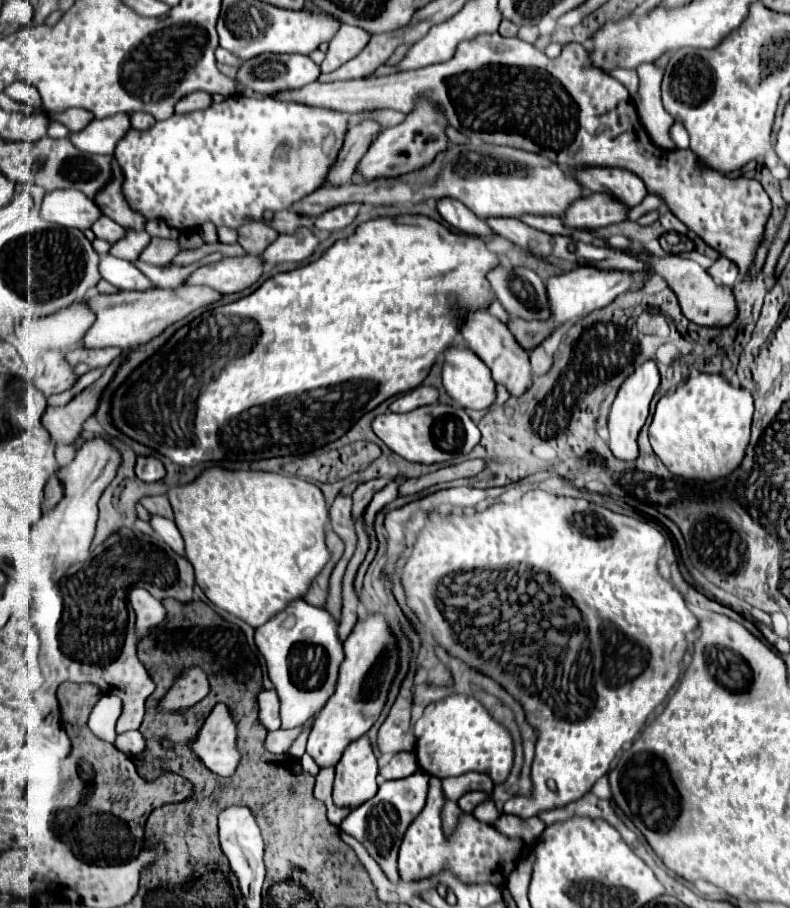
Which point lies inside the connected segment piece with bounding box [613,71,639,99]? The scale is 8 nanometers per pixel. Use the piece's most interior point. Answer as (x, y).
(628, 78)

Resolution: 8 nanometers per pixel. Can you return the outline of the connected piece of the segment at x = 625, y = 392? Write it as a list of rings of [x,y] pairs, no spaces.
[[[647,359],[643,365],[639,365],[621,385],[611,413],[609,413],[609,449],[613,451],[615,459],[619,461],[635,461],[639,455],[639,447],[637,447],[637,435],[641,431],[641,427],[645,425],[645,419],[649,415],[649,403],[655,395],[659,387],[659,369],[655,365],[653,359]]]

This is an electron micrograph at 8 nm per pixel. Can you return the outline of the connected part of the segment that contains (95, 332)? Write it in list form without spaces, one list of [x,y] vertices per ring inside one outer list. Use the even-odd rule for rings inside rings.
[[[177,287],[177,289],[147,289],[147,291],[117,291],[117,293],[91,293],[85,303],[95,313],[95,323],[81,337],[77,347],[103,349],[103,347],[137,347],[161,331],[165,331],[175,321],[187,317],[191,311],[215,303],[221,297],[209,287]]]

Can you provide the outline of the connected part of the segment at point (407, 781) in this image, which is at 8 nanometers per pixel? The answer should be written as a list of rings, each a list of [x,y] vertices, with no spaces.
[[[417,771],[411,777],[397,779],[397,781],[385,781],[379,785],[379,791],[373,799],[365,801],[363,805],[351,809],[351,813],[343,819],[341,829],[361,841],[367,851],[375,857],[375,861],[381,865],[381,869],[389,875],[391,881],[399,879],[397,873],[397,851],[401,845],[401,837],[409,823],[417,817],[417,813],[425,807],[427,799],[427,785],[429,785],[429,775],[425,771]]]

